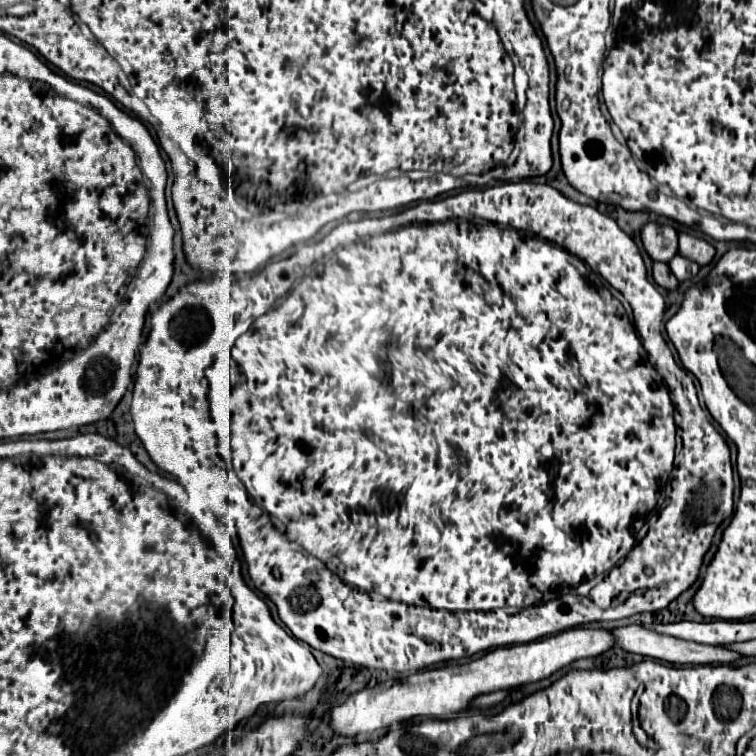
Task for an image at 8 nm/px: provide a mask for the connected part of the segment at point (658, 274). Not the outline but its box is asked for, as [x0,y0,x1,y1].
[653,262,679,288]

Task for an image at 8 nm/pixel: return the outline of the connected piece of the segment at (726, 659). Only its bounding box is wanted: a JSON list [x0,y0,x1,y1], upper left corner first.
[613,626,739,664]

